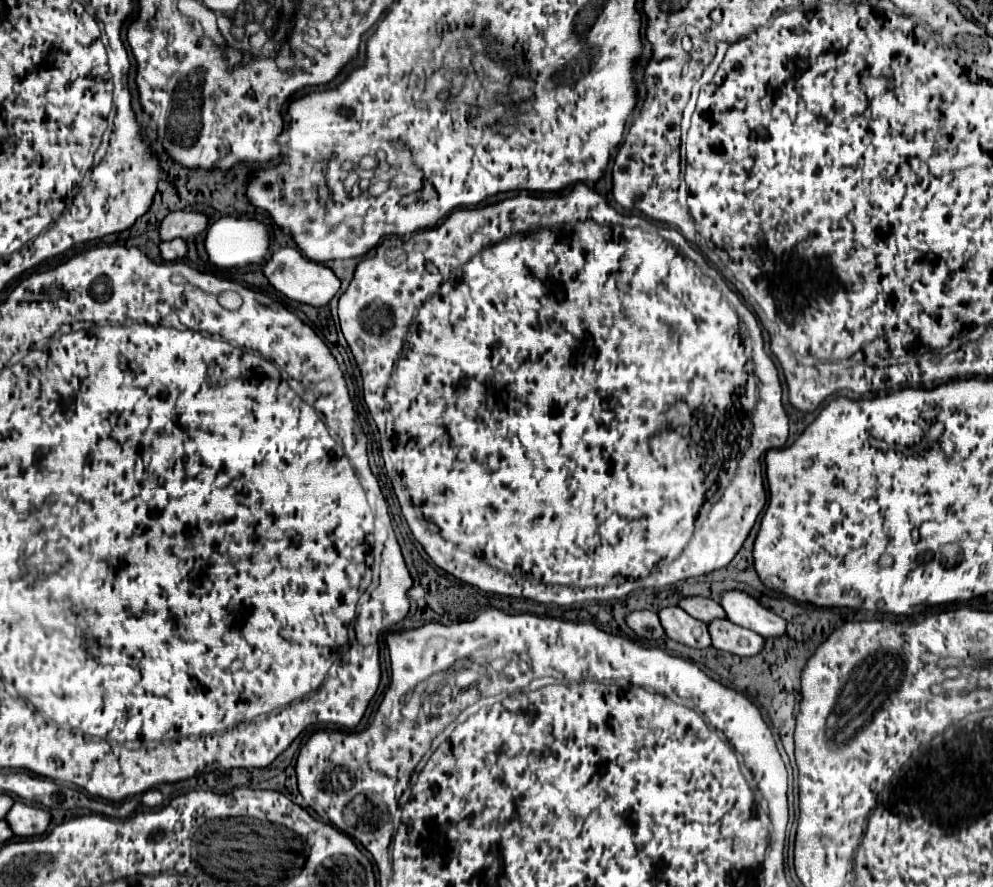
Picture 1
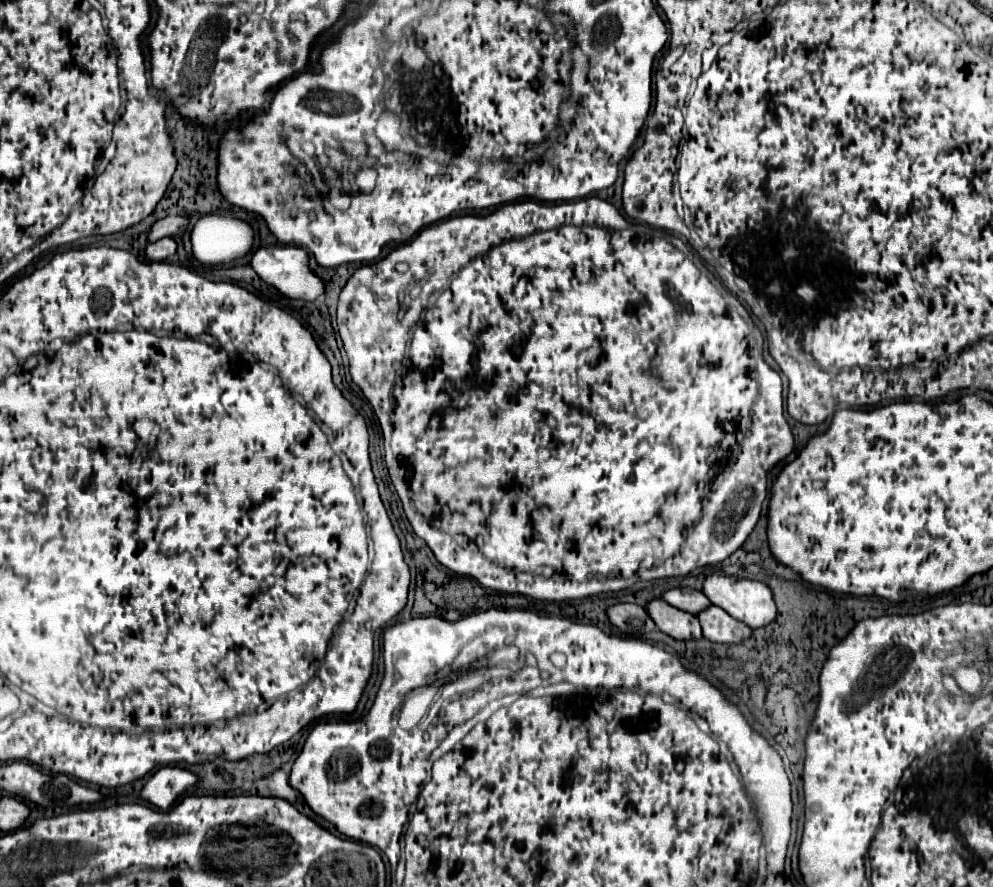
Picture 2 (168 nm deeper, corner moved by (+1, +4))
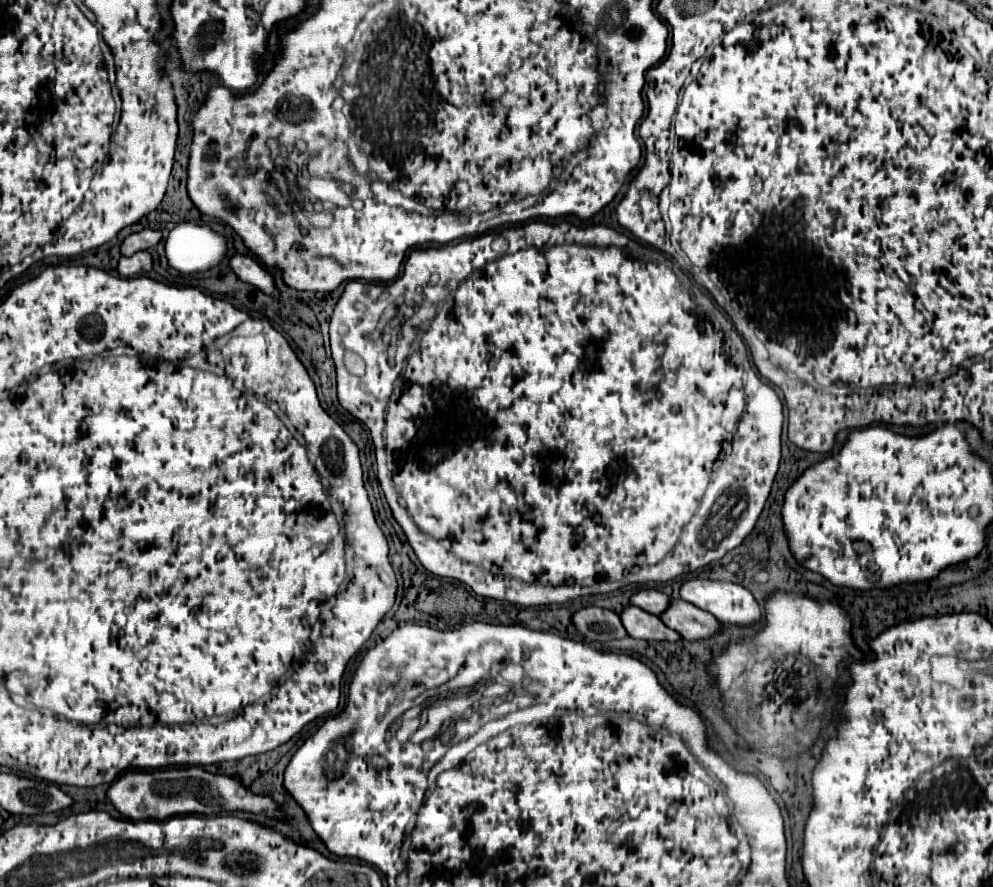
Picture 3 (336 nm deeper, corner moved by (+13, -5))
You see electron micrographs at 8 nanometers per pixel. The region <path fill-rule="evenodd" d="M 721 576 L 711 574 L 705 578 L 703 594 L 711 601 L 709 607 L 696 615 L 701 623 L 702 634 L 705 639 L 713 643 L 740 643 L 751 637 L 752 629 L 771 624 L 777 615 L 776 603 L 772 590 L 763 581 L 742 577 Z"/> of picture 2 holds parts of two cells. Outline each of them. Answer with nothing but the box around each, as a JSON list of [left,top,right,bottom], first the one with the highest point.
[[700,573,777,629],[696,604,752,643]]

